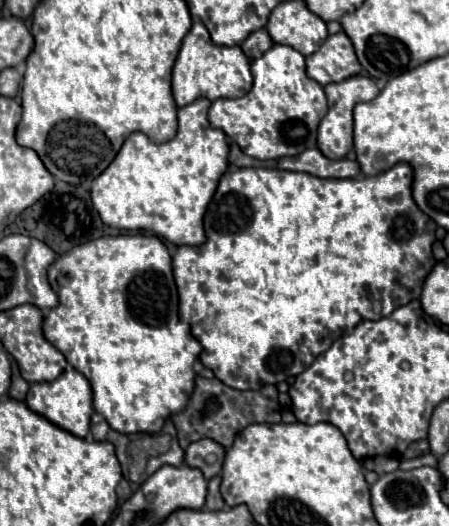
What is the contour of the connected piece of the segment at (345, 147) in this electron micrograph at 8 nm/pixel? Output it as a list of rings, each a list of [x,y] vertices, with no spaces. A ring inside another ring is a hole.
[[[363,75],[349,77],[341,83],[325,85],[325,95],[327,95],[327,101],[329,101],[329,113],[325,115],[325,119],[319,125],[317,147],[327,159],[343,159],[351,151],[351,147],[353,147],[353,107],[359,101],[375,99],[377,93],[379,93],[377,85],[369,77],[363,77]]]

